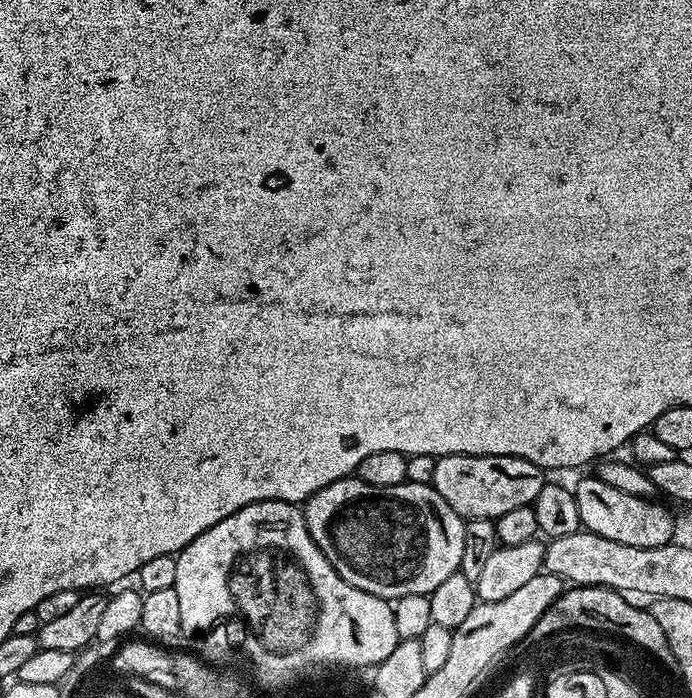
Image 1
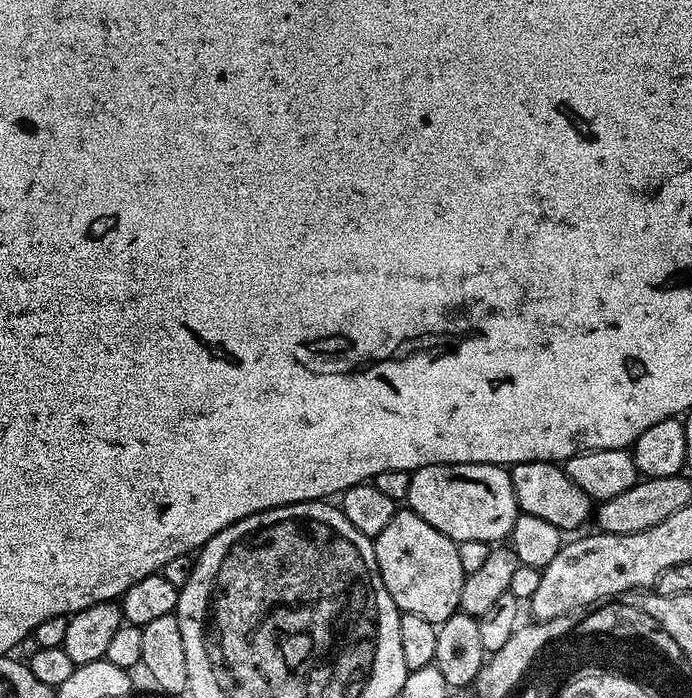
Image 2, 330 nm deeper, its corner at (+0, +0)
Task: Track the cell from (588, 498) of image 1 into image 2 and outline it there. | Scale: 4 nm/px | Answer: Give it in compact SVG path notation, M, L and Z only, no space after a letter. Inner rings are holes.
M535 460L525 464L514 464L511 465L510 475L516 495L516 507L521 513L534 514L534 518L542 518L565 533L575 533L580 530L575 528L582 527L587 520L589 523L594 512L593 501L589 500L588 495L582 490L578 490L574 482L570 482L559 463Z

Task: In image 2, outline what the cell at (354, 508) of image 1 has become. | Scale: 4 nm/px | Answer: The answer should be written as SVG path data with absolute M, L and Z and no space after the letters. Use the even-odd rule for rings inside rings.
M397 510L394 518L374 537L382 582L401 612L418 614L434 625L445 624L460 607L466 573L458 558L457 541L434 530L430 522L411 510Z

